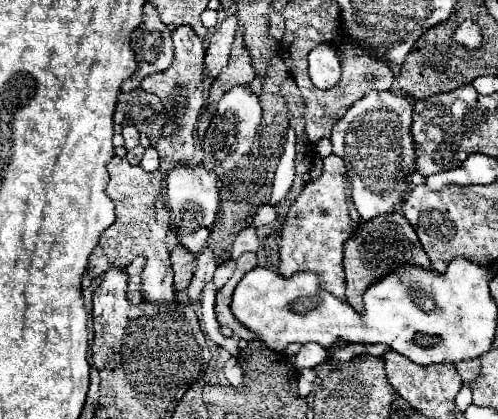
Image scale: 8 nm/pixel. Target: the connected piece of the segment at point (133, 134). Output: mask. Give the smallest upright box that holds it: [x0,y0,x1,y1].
[122,126,140,150]

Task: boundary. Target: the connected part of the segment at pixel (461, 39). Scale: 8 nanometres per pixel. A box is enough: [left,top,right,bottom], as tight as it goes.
[454,20,482,50]

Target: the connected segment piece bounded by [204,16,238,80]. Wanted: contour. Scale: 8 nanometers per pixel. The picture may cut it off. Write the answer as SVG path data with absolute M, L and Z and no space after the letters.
M228 16L222 24L216 26L216 30L214 30L214 34L208 42L204 66L206 66L208 76L212 80L220 74L220 70L226 66L226 62L230 58L230 48L232 48L232 42L234 42L236 28L238 28L236 16Z

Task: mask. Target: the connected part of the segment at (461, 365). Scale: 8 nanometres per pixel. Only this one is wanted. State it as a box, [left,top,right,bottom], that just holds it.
[456,360,480,386]

